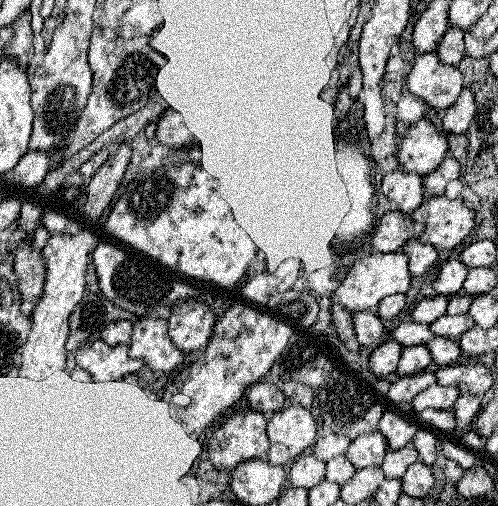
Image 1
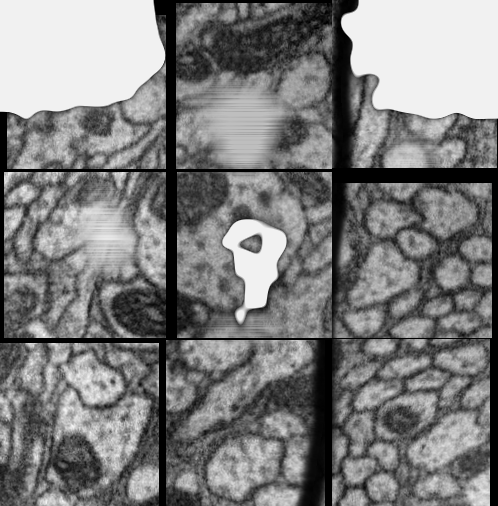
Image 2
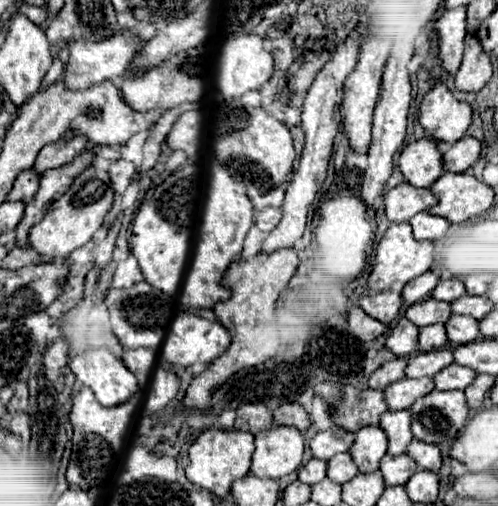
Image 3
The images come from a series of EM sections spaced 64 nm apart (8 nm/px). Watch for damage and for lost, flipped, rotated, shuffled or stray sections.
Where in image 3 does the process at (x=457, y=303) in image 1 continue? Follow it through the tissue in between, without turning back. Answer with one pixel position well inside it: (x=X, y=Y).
(x=477, y=284)

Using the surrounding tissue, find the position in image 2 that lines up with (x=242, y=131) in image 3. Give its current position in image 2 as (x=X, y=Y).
(x=303, y=144)

